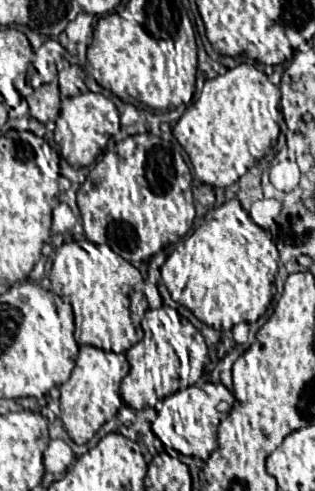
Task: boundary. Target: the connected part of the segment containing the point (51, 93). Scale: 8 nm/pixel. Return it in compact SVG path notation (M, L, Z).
M52 81L48 85L42 85L26 101L28 101L29 114L32 117L36 117L40 123L56 121L56 117L60 113L61 105L58 83Z

